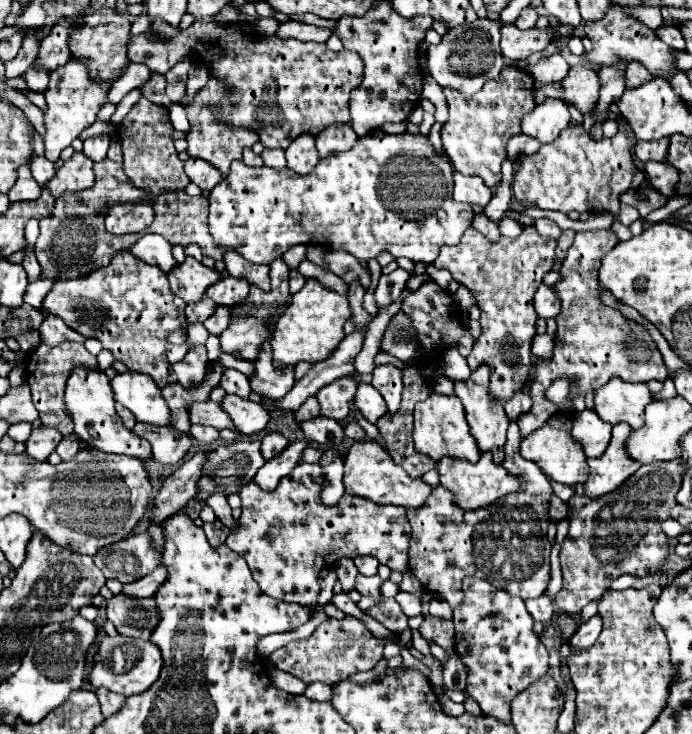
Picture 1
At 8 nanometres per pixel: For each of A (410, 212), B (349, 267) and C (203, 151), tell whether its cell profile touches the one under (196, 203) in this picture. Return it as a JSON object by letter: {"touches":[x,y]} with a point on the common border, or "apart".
{"A":{"touches":[209,229]},"B":"apart","C":"apart"}

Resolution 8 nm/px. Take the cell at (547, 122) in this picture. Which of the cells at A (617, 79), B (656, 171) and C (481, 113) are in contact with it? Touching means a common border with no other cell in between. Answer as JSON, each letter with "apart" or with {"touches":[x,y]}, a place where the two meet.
{"A":"apart","B":"apart","C":{"touches":[526,114]}}

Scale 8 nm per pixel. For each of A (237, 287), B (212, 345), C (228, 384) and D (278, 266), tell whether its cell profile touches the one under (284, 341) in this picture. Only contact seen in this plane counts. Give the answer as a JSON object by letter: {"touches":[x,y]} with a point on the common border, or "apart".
{"A":"apart","B":"apart","C":"apart","D":{"touches":[288,301]}}

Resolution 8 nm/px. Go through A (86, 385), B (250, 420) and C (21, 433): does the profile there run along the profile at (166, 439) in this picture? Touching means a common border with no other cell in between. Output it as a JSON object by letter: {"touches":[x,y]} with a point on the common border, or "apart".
{"A":{"touches":[144,439]},"B":"apart","C":"apart"}

